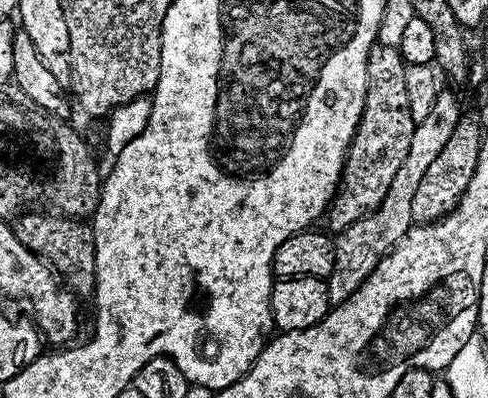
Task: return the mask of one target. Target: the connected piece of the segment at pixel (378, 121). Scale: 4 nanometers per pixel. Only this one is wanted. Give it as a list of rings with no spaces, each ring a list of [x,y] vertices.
[[[375,44],[370,49],[366,65],[364,112],[360,116],[354,139],[350,141],[342,178],[338,181],[338,192],[328,211],[331,231],[340,232],[376,209],[380,200],[388,196],[388,187],[392,184],[396,171],[400,169],[400,164],[404,164],[404,156],[408,156],[416,123],[409,111],[405,87],[406,68],[407,64],[397,46]]]

